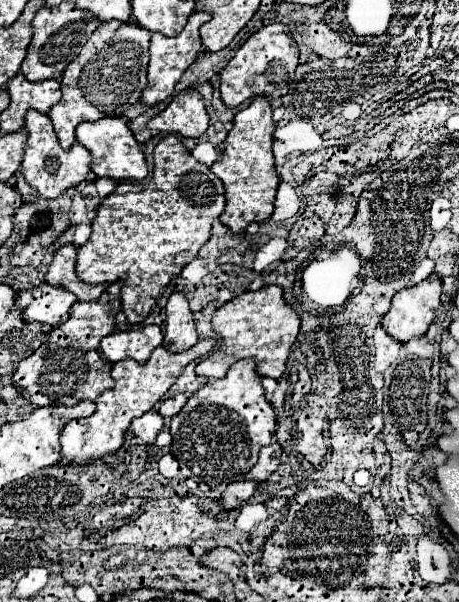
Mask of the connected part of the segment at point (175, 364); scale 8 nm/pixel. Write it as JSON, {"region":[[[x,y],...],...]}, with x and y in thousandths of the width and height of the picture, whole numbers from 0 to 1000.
{"region":[[[436,565],[427,575],[410,578],[405,585],[388,585],[388,588],[366,585],[353,575],[344,575],[318,605],[301,605],[292,598],[253,601],[244,611],[244,628],[248,628],[253,641],[244,648],[231,648],[209,664],[209,684],[192,694],[170,694],[170,698],[157,698],[153,704],[139,708],[139,714],[131,721],[135,767],[192,774],[209,764],[222,764],[240,754],[253,754],[261,748],[261,741],[270,738],[270,721],[275,721],[283,701],[292,694],[309,691],[314,684],[331,681],[336,671],[383,635],[397,611],[405,605],[414,605],[418,598],[449,591],[462,581],[462,575],[466,575],[466,565]]]}

